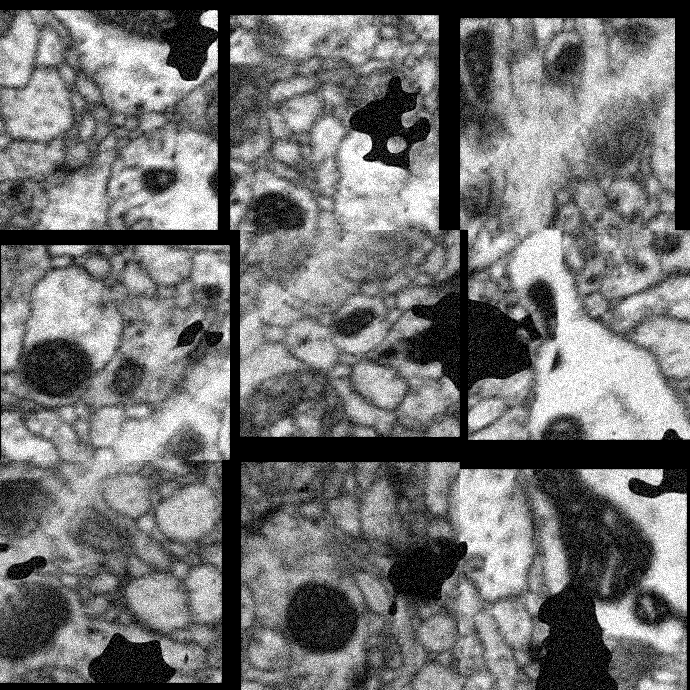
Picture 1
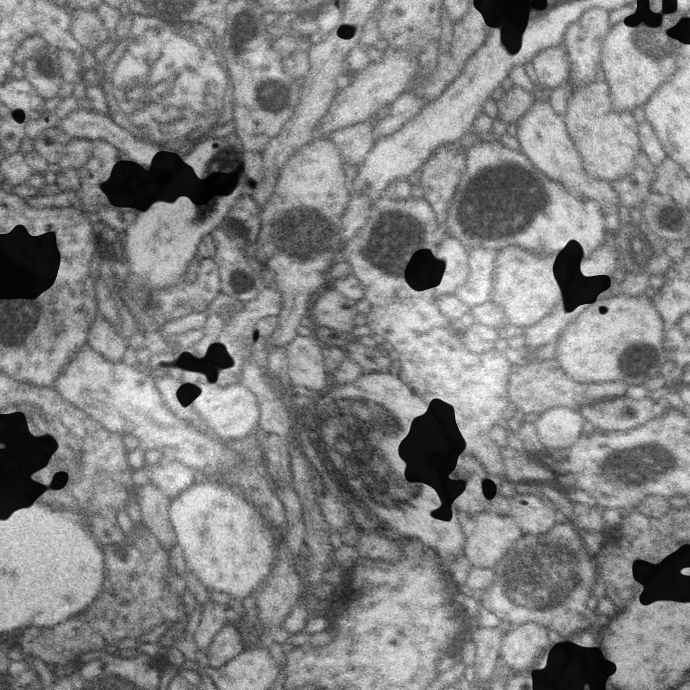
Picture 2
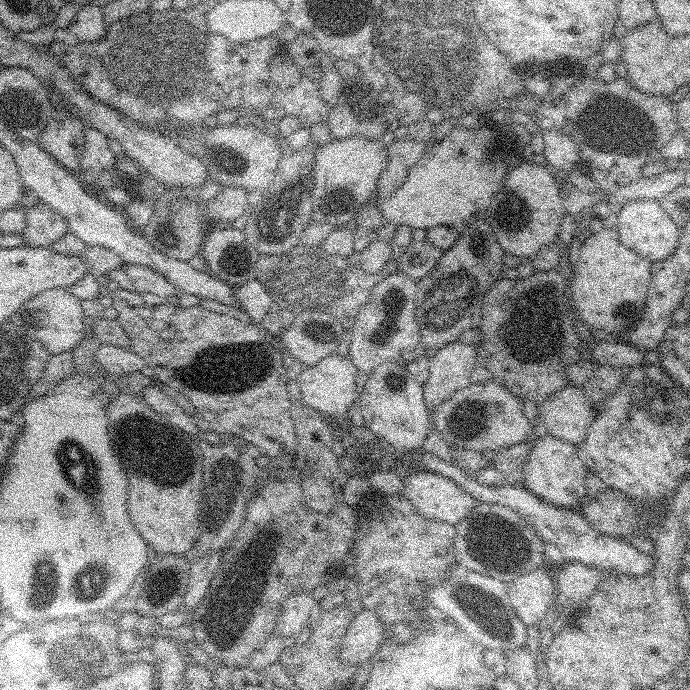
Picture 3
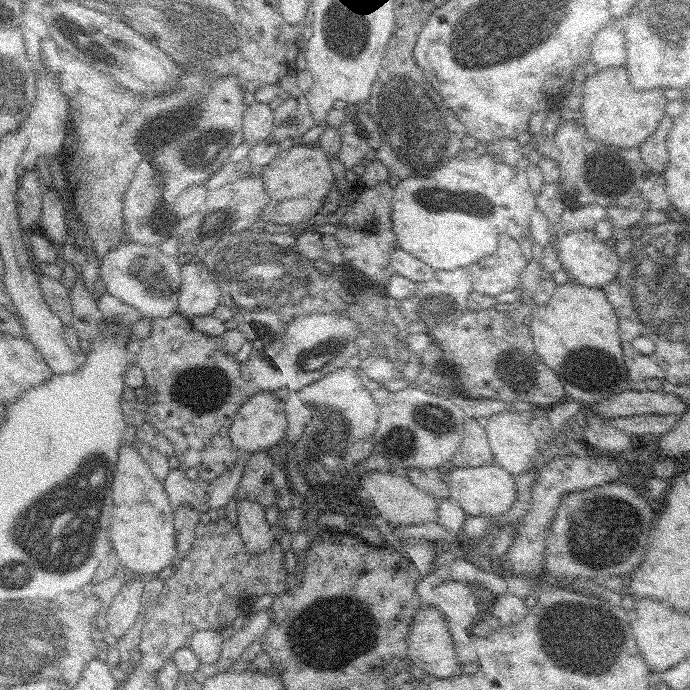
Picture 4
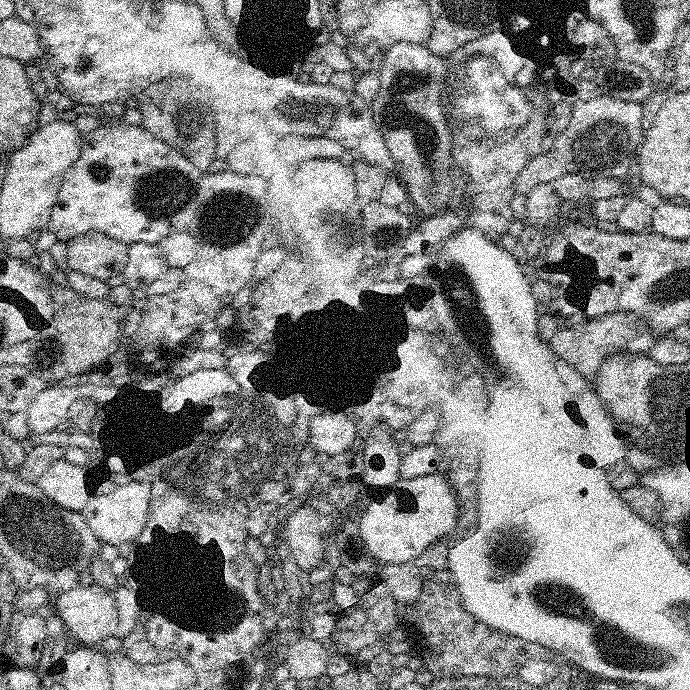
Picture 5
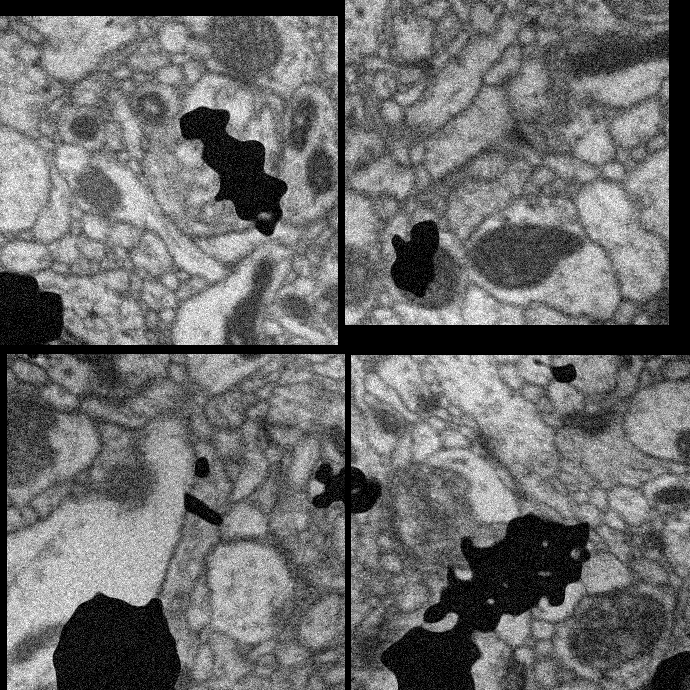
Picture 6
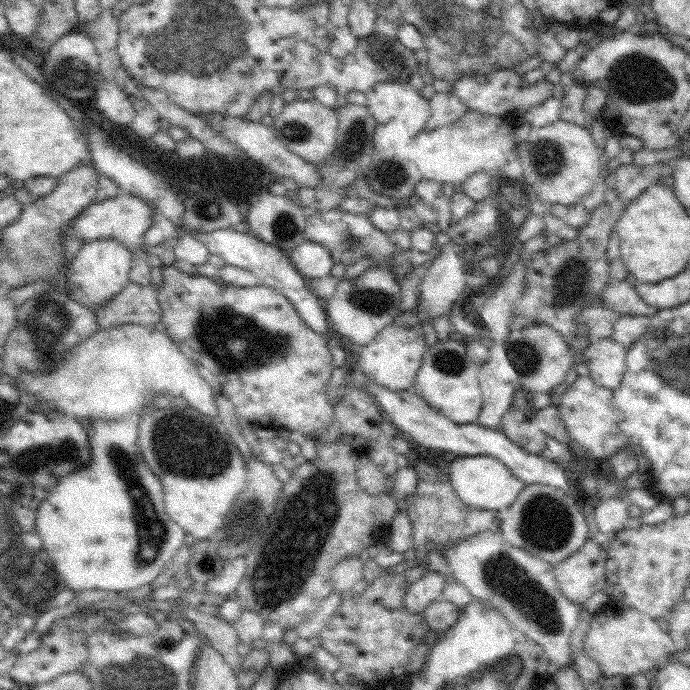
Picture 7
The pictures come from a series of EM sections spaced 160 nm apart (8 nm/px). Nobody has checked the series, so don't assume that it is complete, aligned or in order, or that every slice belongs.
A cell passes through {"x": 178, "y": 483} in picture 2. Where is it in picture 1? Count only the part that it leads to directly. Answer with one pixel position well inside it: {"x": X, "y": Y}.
{"x": 485, "y": 412}

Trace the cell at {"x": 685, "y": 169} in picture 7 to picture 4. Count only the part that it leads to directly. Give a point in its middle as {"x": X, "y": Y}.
{"x": 591, "y": 264}

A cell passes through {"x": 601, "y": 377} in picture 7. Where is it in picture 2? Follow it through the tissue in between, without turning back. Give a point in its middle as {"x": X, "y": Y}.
{"x": 560, "y": 428}

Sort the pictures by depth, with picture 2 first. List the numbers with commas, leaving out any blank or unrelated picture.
2, 6, 5, 1, 4, 3, 7

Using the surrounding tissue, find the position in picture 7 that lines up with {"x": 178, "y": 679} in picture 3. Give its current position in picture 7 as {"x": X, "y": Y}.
{"x": 222, "y": 651}

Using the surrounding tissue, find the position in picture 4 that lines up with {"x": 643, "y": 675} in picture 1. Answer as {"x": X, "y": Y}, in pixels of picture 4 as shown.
{"x": 6, "y": 634}

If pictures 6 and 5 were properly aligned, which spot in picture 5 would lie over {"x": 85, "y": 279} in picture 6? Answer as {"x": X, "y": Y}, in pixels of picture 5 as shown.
{"x": 615, "y": 237}

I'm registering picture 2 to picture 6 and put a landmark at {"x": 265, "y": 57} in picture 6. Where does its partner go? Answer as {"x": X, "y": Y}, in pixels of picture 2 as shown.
{"x": 193, "y": 0}

